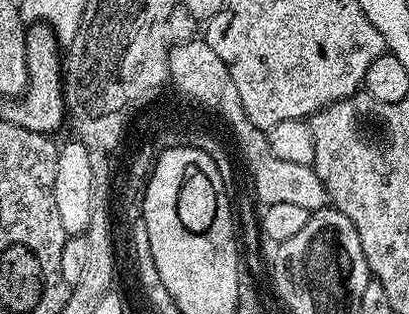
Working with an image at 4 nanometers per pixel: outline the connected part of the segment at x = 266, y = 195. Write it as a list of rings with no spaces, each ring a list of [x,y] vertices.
[[[191,39],[183,41],[181,45],[175,45],[170,51],[168,60],[169,80],[175,90],[179,88],[190,90],[190,93],[206,101],[207,105],[222,108],[222,113],[233,121],[231,129],[233,140],[235,142],[238,140],[236,145],[240,150],[241,160],[244,163],[246,160],[246,165],[250,168],[246,168],[249,180],[256,191],[257,200],[263,206],[272,203],[293,203],[311,211],[327,208],[326,188],[314,168],[300,163],[288,163],[288,159],[280,159],[272,153],[265,132],[254,126],[252,119],[248,119],[244,103],[240,103],[240,91],[236,91],[236,83],[232,83],[232,75],[228,75],[228,67],[224,67],[224,59],[220,59],[220,55],[212,51],[212,47],[205,39]]]

